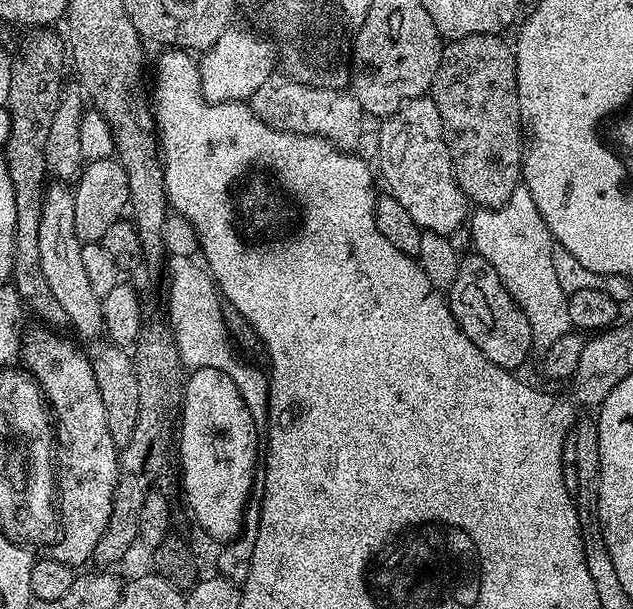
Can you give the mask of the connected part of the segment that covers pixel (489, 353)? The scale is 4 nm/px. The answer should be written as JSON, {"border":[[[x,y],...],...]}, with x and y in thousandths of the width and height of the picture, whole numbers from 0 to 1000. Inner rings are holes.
{"border":[[[754,417],[733,420],[727,429],[714,471],[706,475],[705,491],[724,535],[761,575],[774,594],[790,604],[815,608],[815,603],[842,576],[837,530],[831,516],[793,466],[785,443]]]}

